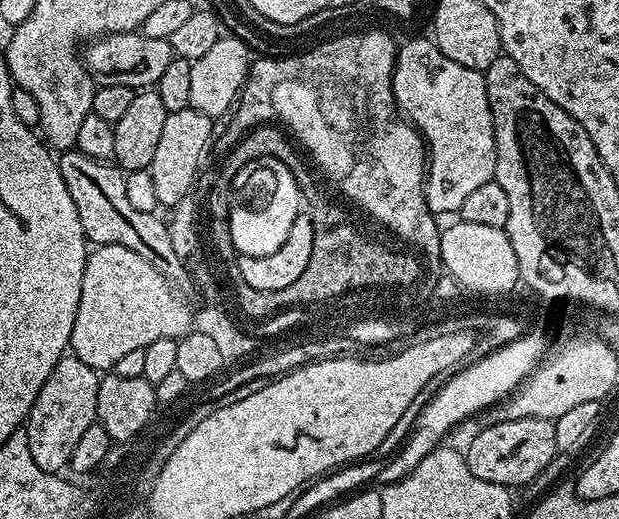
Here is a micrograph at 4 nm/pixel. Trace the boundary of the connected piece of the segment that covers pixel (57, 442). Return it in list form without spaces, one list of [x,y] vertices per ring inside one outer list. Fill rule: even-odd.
[[[67,353],[64,354],[62,359],[57,361],[57,365],[52,369],[51,376],[45,381],[45,385],[41,385],[41,393],[37,393],[37,401],[33,405],[33,409],[27,414],[25,430],[27,432],[27,451],[33,453],[33,461],[37,461],[37,465],[41,465],[43,471],[50,471],[52,473],[62,472],[62,467],[66,468],[71,462],[73,449],[77,449],[77,440],[84,435],[85,429],[89,429],[89,425],[97,422],[97,389],[99,388],[100,378],[100,372],[94,371],[89,365],[85,365],[85,361],[78,359],[74,353]]]

